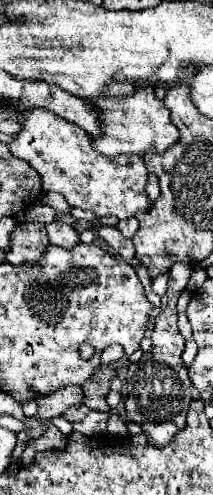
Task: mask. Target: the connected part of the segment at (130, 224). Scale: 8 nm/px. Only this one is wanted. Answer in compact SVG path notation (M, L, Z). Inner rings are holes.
M135 217L125 219L125 221L119 221L119 223L117 223L117 229L119 229L125 237L129 237L129 239L131 239L131 235L133 235L133 233L137 233L137 227L139 227L139 223L137 223L137 219L135 219Z

